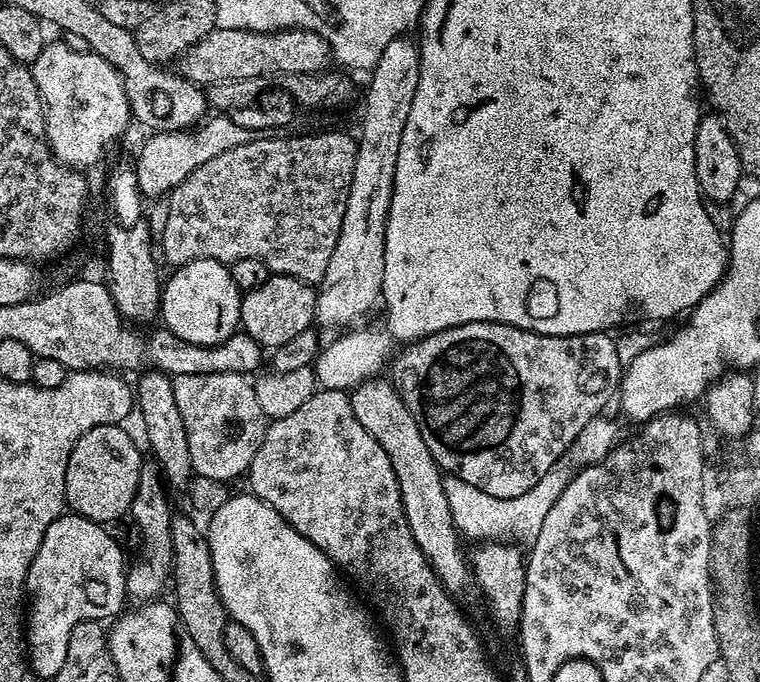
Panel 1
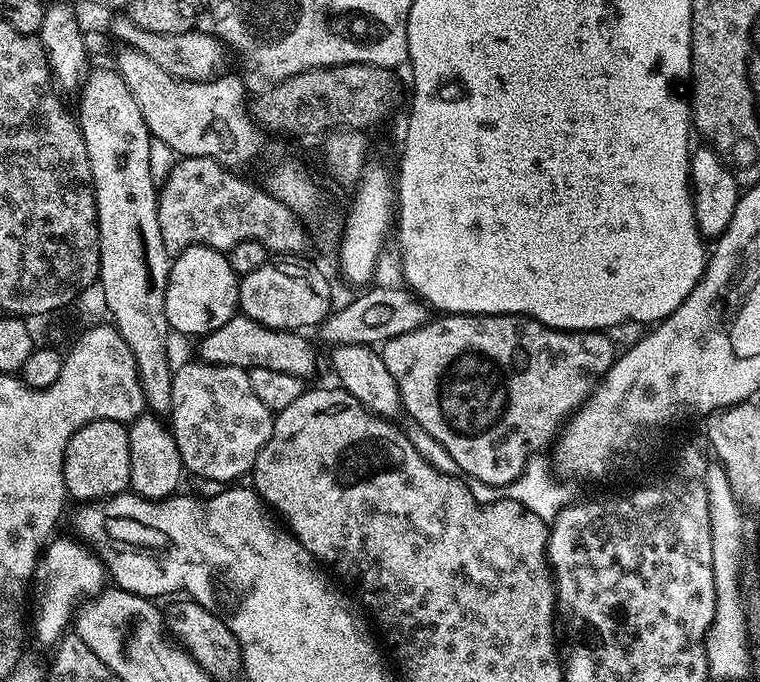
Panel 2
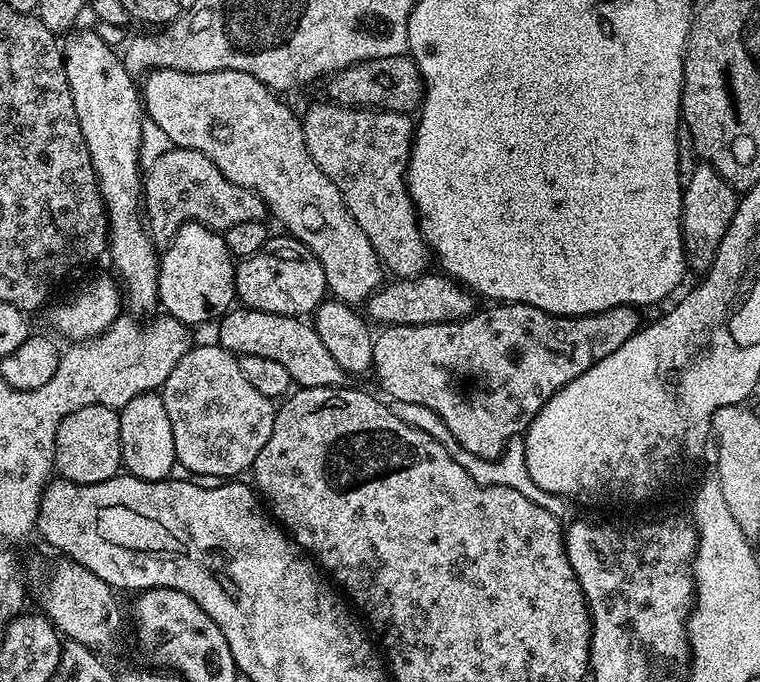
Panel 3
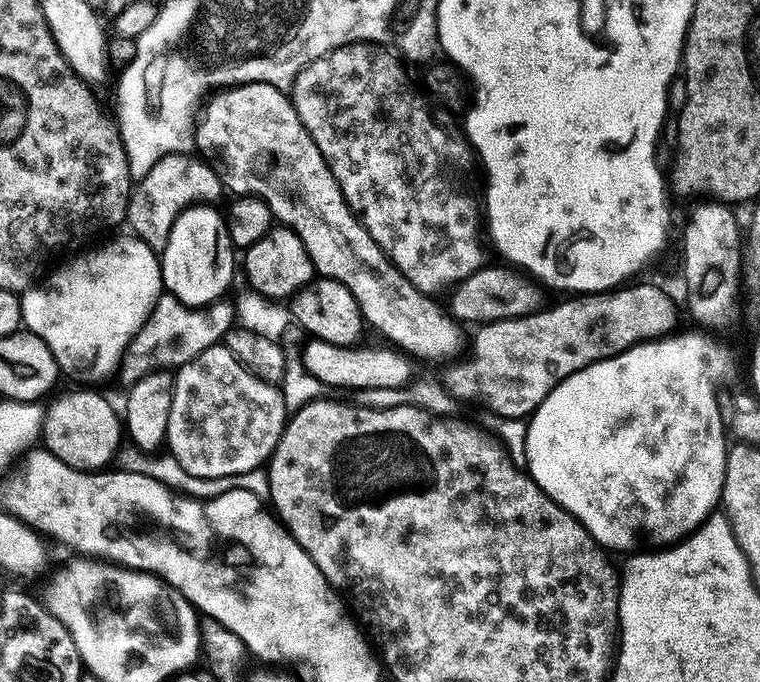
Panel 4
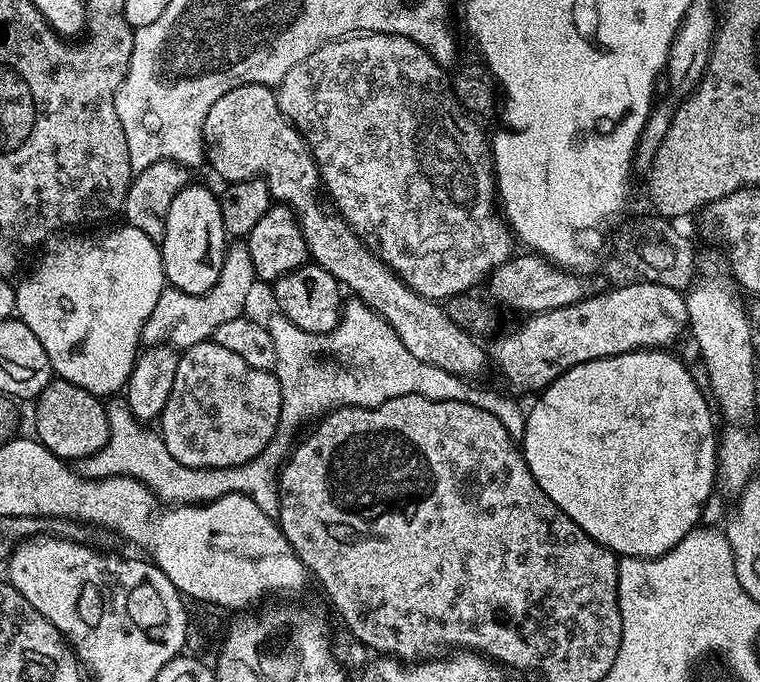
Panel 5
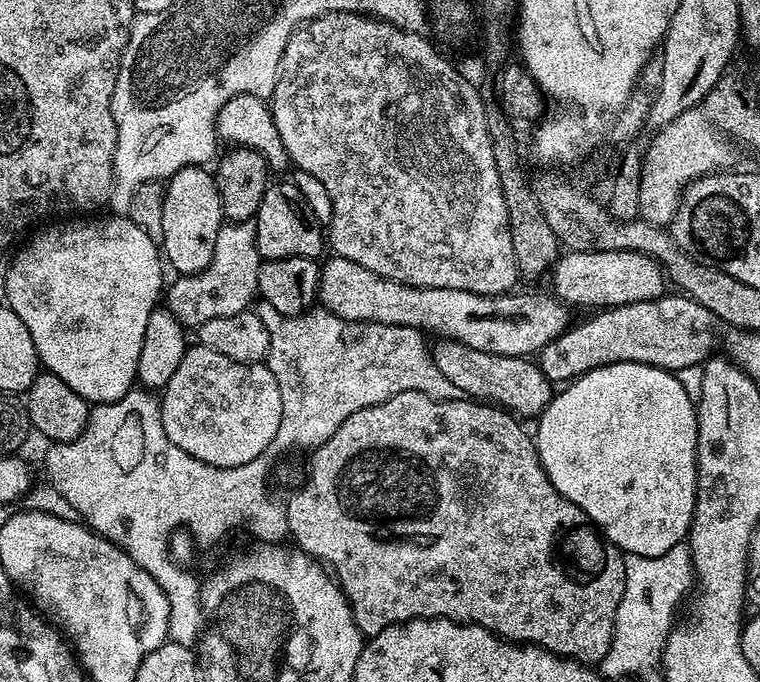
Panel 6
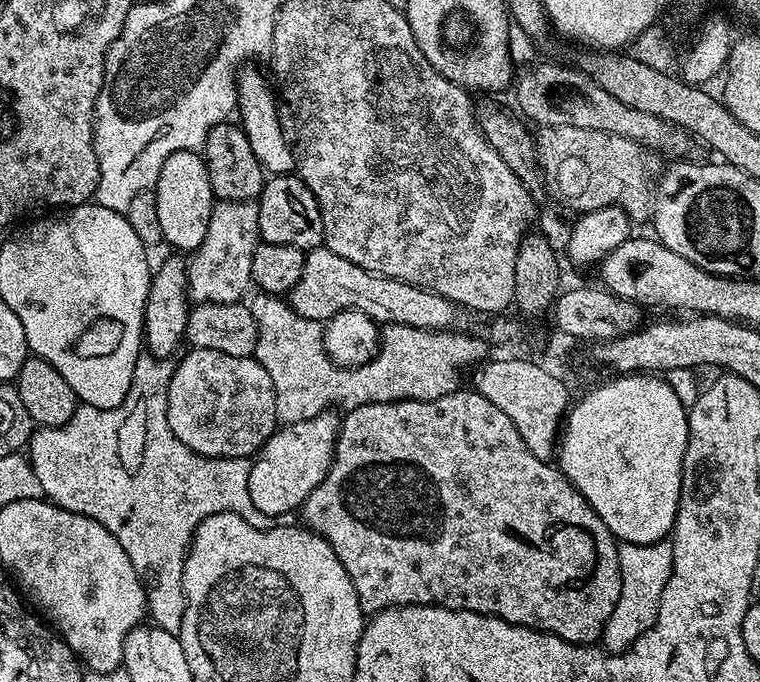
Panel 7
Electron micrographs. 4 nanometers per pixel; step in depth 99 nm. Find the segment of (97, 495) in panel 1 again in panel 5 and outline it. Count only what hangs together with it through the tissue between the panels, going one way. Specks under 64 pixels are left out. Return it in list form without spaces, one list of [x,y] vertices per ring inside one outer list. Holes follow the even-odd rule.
[[[53,378],[53,380],[35,397],[36,436],[41,445],[45,444],[60,462],[79,462],[93,456],[102,446],[106,446],[110,426],[108,409],[105,401],[93,392],[82,390],[70,382]]]

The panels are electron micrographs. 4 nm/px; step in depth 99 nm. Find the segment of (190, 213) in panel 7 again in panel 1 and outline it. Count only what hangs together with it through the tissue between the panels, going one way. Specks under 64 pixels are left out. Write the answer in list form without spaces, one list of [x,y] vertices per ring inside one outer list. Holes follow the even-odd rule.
[[[195,260],[189,264],[179,265],[172,277],[165,279],[162,284],[162,299],[160,316],[163,327],[169,328],[178,338],[186,342],[194,342],[198,346],[214,346],[226,342],[240,328],[240,297],[238,286],[234,286],[232,269],[229,265],[217,260]]]

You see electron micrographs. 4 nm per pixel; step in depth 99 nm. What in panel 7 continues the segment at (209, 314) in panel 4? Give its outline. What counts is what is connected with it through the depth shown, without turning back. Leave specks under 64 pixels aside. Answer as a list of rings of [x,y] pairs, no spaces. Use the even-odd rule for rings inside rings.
[[[229,200],[217,201],[213,207],[210,216],[210,224],[207,226],[207,234],[206,238],[202,246],[196,250],[195,254],[193,255],[194,259],[189,263],[189,270],[188,270],[188,293],[189,297],[195,303],[209,303],[209,304],[232,304],[241,301],[244,297],[243,294],[246,288],[251,287],[252,281],[252,271],[250,270],[251,263],[253,262],[254,250],[256,249],[257,245],[260,243],[259,239],[259,230],[260,227],[258,226],[258,204],[255,201],[248,201],[243,200],[242,202],[230,202]]]

